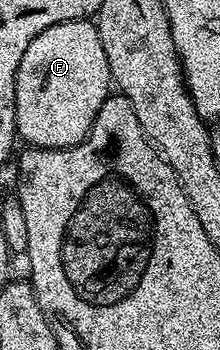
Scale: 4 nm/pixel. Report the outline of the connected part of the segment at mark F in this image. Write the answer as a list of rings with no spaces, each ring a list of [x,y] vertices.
[[[91,19],[58,22],[38,34],[26,46],[16,71],[16,135],[33,148],[75,148],[82,143],[110,94],[112,75],[102,50],[102,38]]]

